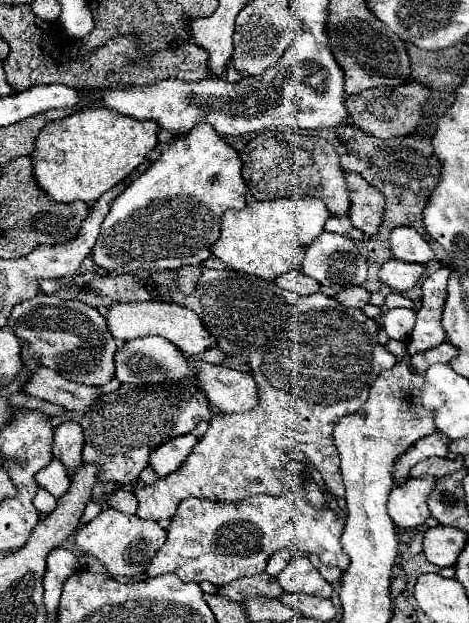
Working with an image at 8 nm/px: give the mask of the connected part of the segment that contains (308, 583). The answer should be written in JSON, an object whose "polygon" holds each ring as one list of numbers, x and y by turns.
{"polygon":[[305,555,293,557,285,571,277,575,277,583,283,587,283,591,289,593,307,593,315,597,331,597,333,587,319,575,319,571,309,563]]}

